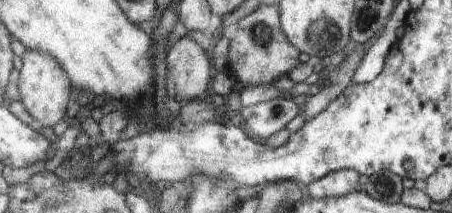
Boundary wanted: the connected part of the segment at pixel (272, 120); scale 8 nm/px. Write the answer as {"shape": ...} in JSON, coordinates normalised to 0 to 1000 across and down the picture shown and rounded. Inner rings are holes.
{"shape":[[[606,460],[560,498],[538,502],[527,531],[540,554],[544,596],[571,634],[575,653],[591,653],[659,540],[664,502],[635,460]]]}

